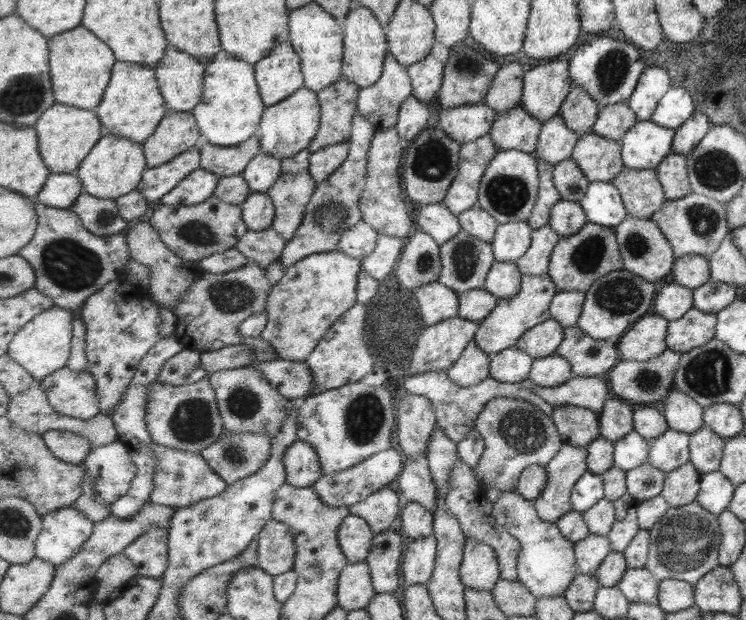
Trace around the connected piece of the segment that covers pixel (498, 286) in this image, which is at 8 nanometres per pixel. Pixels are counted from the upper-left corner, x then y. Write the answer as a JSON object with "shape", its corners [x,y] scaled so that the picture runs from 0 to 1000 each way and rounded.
{"shape":[[[665,421],[649,465],[669,482],[685,481],[698,468],[701,444],[692,423]]]}

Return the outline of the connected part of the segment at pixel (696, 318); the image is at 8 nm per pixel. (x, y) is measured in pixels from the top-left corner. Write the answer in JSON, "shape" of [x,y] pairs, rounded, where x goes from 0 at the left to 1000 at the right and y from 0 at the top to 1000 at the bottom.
{"shape":[[[926,497],[913,515],[897,518],[895,563],[913,571],[949,553],[958,542],[960,510]]]}

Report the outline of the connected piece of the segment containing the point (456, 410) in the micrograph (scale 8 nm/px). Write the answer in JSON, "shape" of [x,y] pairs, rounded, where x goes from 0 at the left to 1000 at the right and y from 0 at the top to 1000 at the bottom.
{"shape":[[[601,597],[572,600],[562,605],[555,603],[543,611],[542,626],[551,635],[572,639],[575,645],[579,645],[580,655],[584,660],[587,685],[601,706],[613,716],[626,706],[629,695],[638,690],[638,674],[649,661],[650,653],[655,652],[657,645],[665,642],[697,642],[698,645],[708,645],[712,652],[720,653],[720,658],[724,658],[736,671],[740,671],[745,660],[736,648],[728,645],[718,632],[701,627],[701,618],[672,618],[669,613],[655,608],[642,621],[618,624],[613,621],[613,616],[602,610]]]}

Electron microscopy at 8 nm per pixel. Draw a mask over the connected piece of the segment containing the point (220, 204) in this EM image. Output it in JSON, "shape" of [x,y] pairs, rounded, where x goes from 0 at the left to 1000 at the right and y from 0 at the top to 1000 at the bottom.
{"shape":[[[288,313],[273,327],[260,331],[237,334],[216,329],[206,339],[200,356],[232,406],[255,421],[268,421],[312,400],[335,373],[327,356],[324,331],[302,326]]]}

